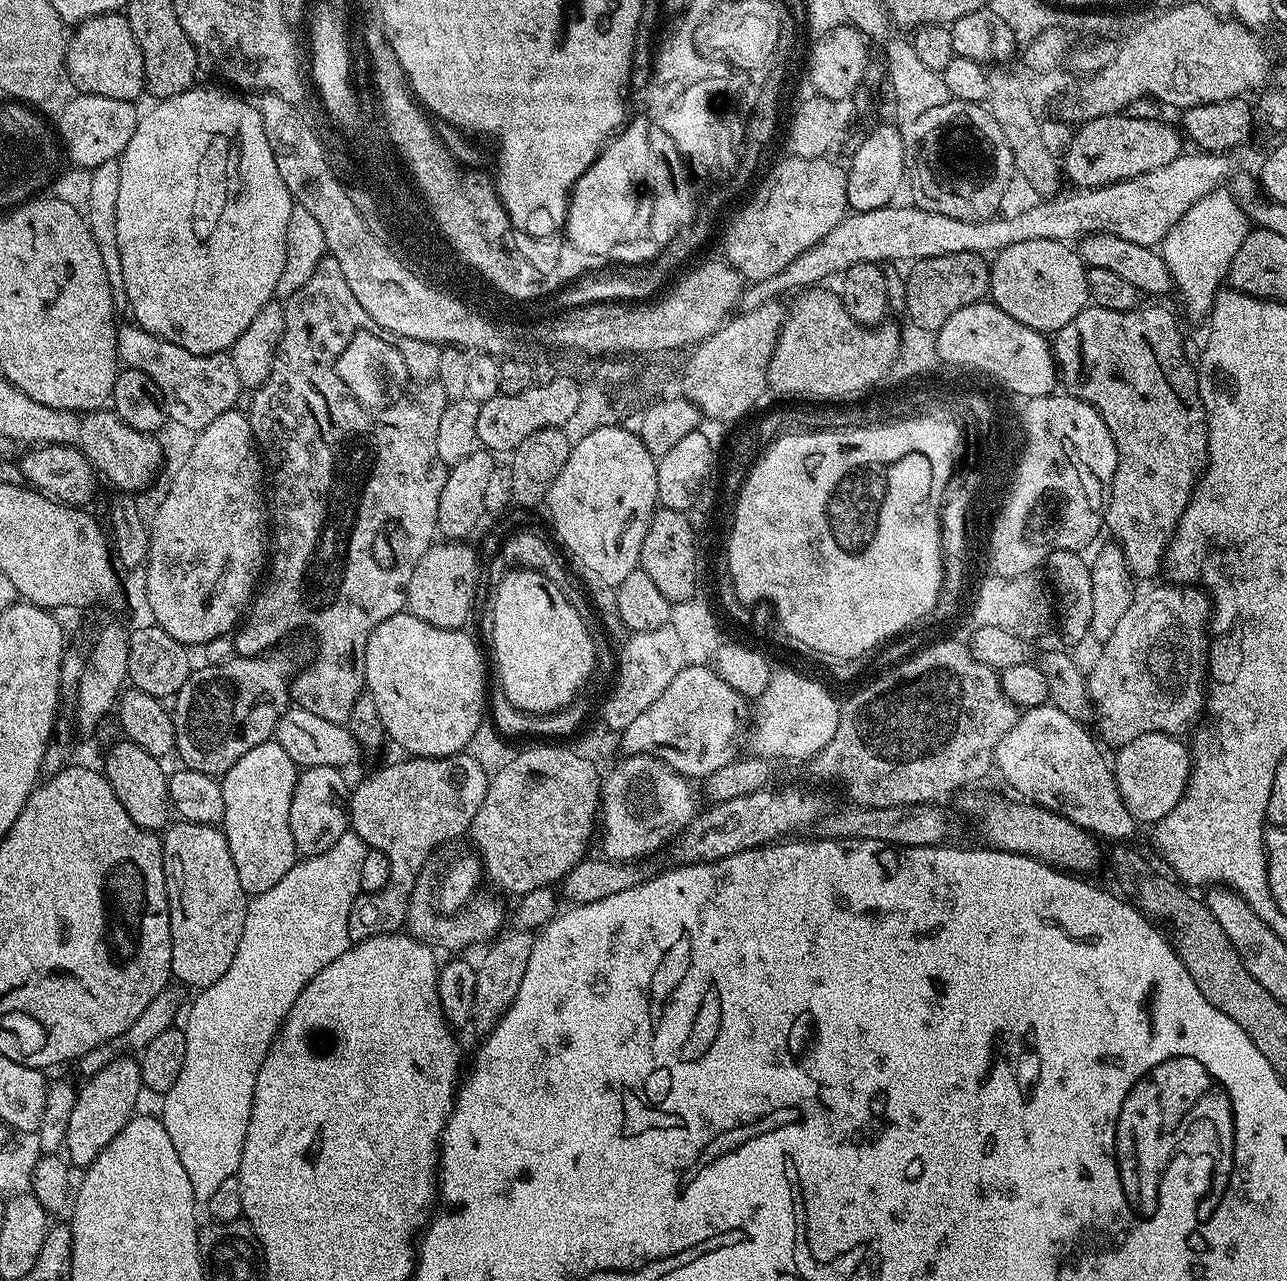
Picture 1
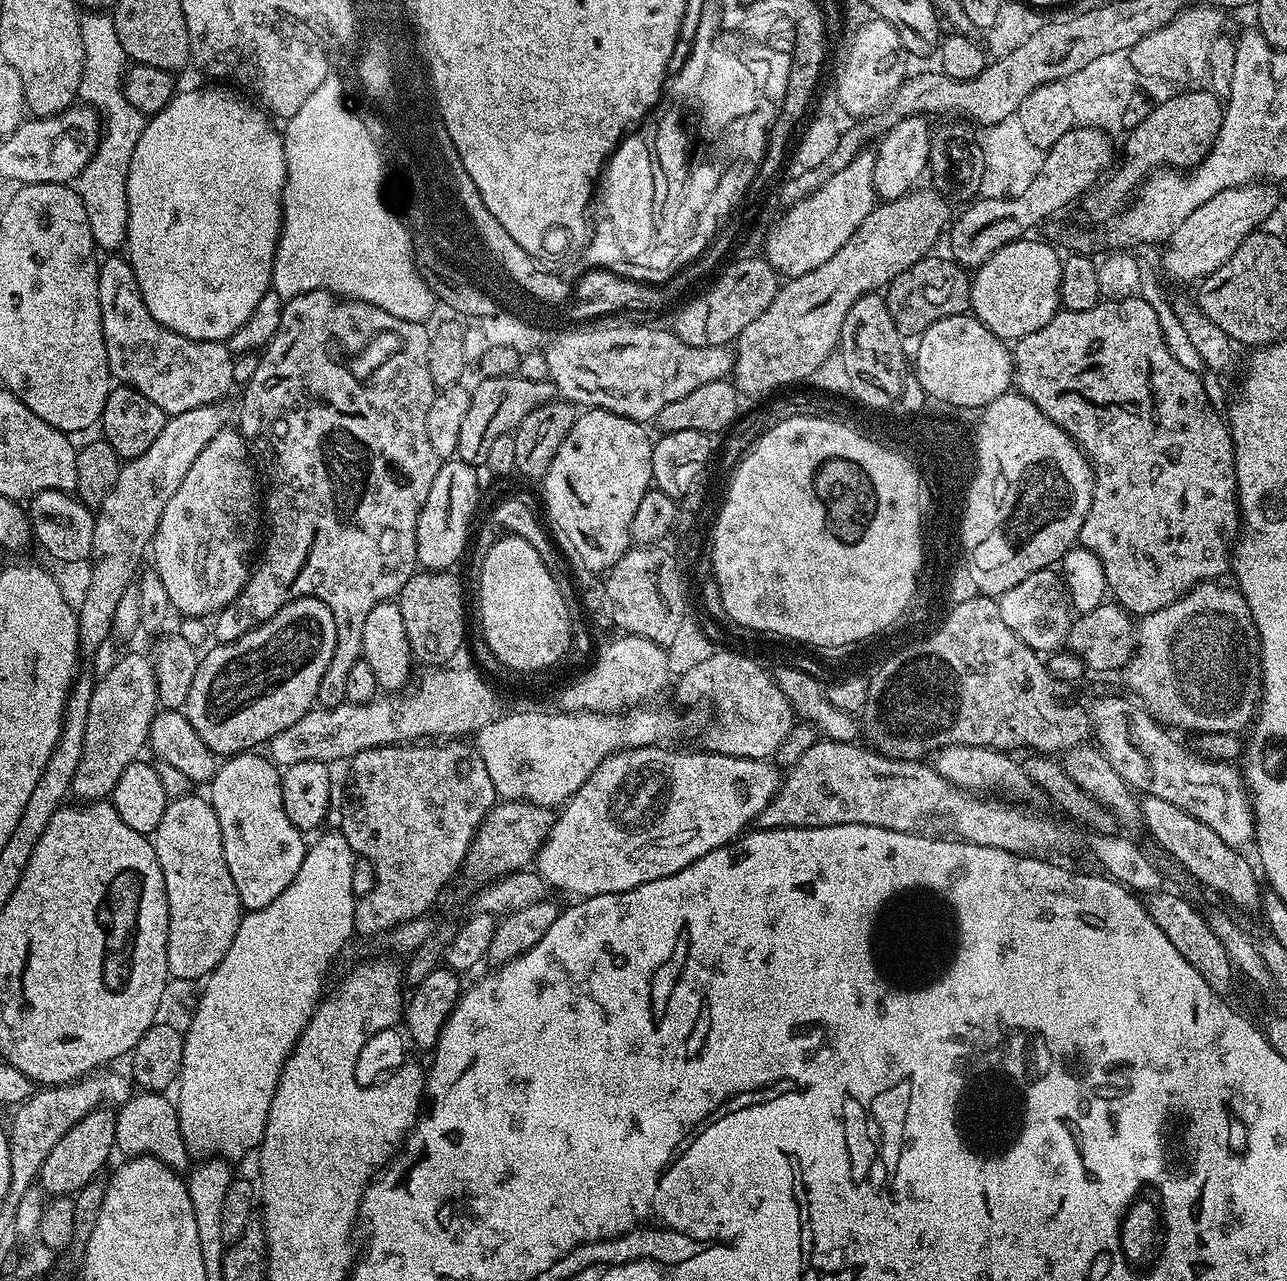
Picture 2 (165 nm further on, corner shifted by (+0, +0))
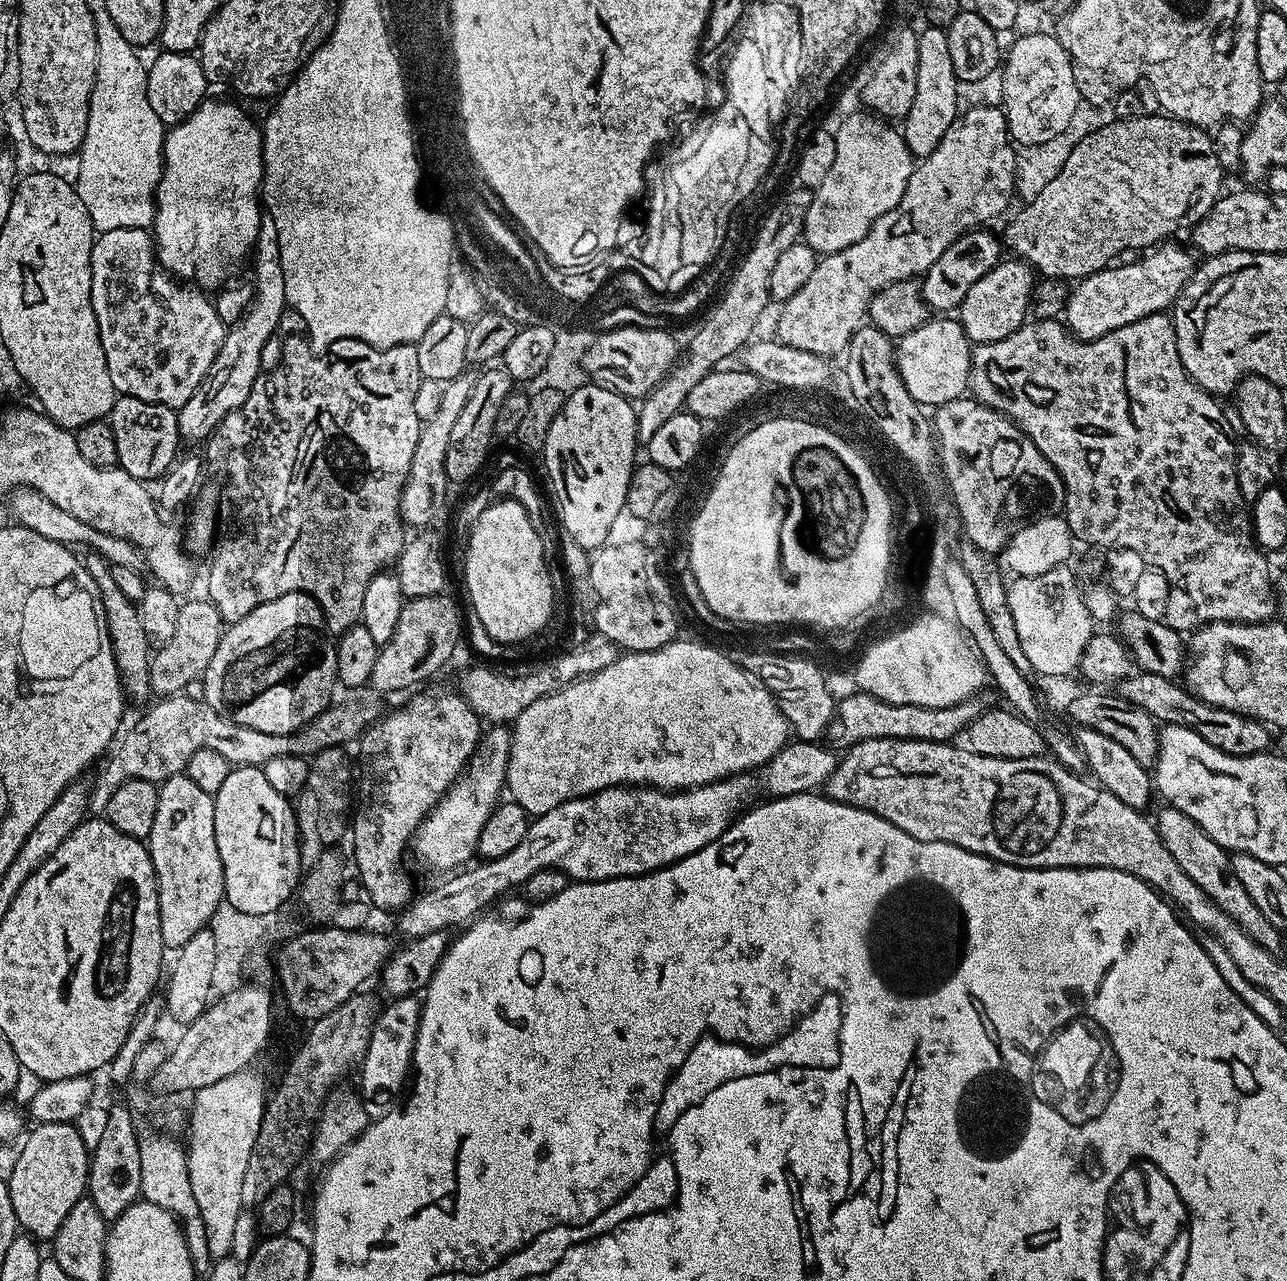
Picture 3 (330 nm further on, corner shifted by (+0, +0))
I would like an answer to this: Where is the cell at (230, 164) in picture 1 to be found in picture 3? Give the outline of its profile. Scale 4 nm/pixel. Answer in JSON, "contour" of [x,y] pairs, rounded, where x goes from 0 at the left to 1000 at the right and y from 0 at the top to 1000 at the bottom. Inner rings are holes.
{"contour":[[[160,77],[153,83],[144,94],[139,97],[133,98],[130,101],[127,107],[127,135],[124,140],[124,145],[121,148],[121,169],[118,171],[117,183],[121,195],[121,201],[124,208],[128,212],[133,212],[134,215],[143,220],[148,220],[156,226],[170,226],[174,215],[179,211],[183,206],[190,205],[191,201],[195,198],[196,192],[199,189],[199,183],[202,179],[202,170],[204,168],[204,159],[200,155],[200,151],[204,147],[205,140],[205,108],[204,100],[199,97],[186,84],[183,81],[179,81],[177,78],[165,78]]]}

